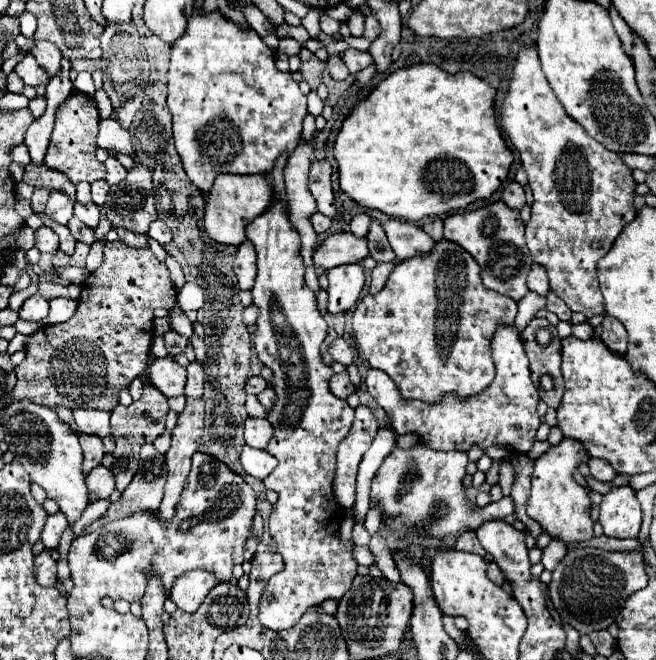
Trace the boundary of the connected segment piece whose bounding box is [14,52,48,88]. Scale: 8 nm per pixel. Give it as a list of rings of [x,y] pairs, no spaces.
[[[28,52],[26,56],[24,56],[24,60],[22,62],[18,62],[16,64],[16,68],[14,68],[14,72],[18,74],[18,76],[26,82],[26,84],[30,84],[30,86],[46,86],[46,74],[44,74],[44,70],[38,66],[38,62],[36,62],[36,58]]]

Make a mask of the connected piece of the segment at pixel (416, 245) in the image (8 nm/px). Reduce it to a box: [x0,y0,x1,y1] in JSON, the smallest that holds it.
[382,218,434,260]

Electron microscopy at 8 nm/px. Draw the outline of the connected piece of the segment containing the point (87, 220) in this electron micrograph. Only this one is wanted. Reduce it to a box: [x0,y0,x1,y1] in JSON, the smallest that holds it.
[74,202,101,230]

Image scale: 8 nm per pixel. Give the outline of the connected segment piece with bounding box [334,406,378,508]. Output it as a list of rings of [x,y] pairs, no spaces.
[[[358,406],[356,418],[350,428],[350,436],[338,446],[338,462],[334,476],[334,500],[342,508],[352,508],[356,500],[356,472],[364,452],[370,448],[378,432],[378,422],[370,408]]]

